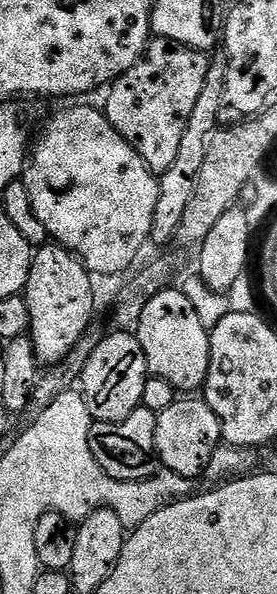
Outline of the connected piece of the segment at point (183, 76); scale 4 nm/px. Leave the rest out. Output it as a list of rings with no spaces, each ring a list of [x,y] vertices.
[[[155,37],[148,41],[139,61],[112,81],[106,90],[107,122],[135,148],[137,155],[141,155],[156,175],[169,171],[169,167],[173,167],[173,159],[177,159],[181,135],[185,135],[185,127],[201,95],[201,87],[205,87],[208,64],[206,52],[173,43],[164,37]]]

